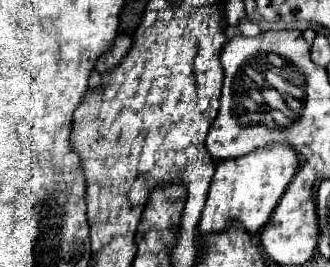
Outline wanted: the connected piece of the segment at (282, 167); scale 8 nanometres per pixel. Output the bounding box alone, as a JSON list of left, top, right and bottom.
[197,143,297,249]

